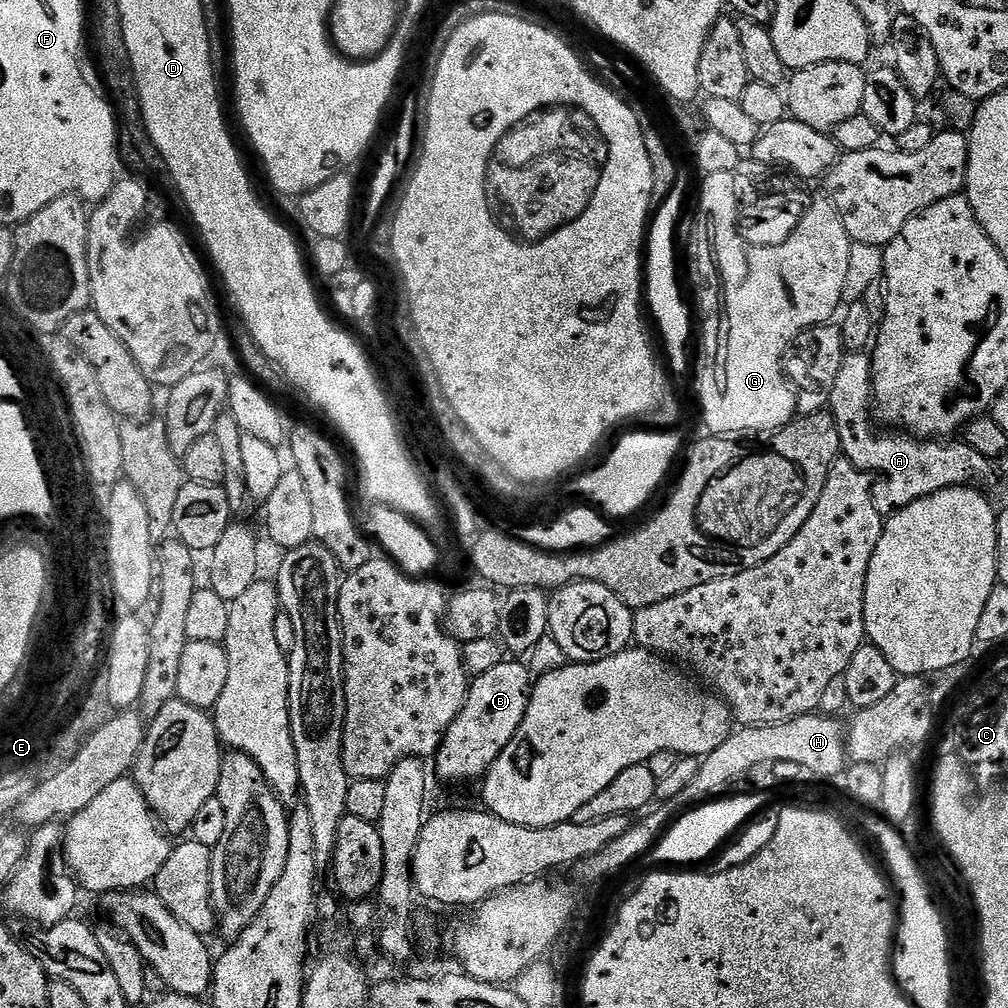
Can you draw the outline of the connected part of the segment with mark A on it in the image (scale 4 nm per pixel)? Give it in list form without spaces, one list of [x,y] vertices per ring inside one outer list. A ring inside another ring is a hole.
[[[864,352],[845,355],[834,390],[830,390],[827,411],[831,412],[838,426],[843,459],[871,477],[874,506],[878,506],[881,516],[885,518],[910,506],[910,502],[918,502],[918,498],[938,494],[938,490],[975,485],[980,482],[976,480],[984,480],[994,472],[993,461],[978,454],[965,442],[948,444],[952,442],[940,438],[917,438],[900,430],[876,432],[872,362]]]

